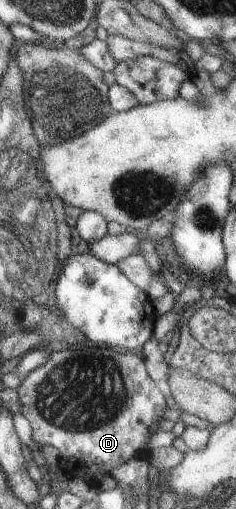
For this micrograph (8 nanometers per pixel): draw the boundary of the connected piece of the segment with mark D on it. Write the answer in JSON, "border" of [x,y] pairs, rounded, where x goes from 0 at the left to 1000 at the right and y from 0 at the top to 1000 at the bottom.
{"border":[[[360,674],[339,686],[284,686],[280,690],[233,690],[208,695],[191,713],[157,721],[97,743],[89,758],[68,766],[85,780],[89,811],[131,831],[144,866],[169,876],[208,874],[237,880],[254,890],[250,923],[275,939],[335,937],[386,957],[407,957],[445,937],[466,933],[470,923],[525,910],[538,910],[555,898],[606,898],[631,894],[623,884],[623,866],[631,855],[657,845],[674,845],[665,829],[686,821],[691,807],[708,802],[708,780],[691,768],[665,760],[661,749],[648,749],[623,731],[623,717],[593,694],[504,692],[487,684],[449,684],[436,678],[390,678]]]}

